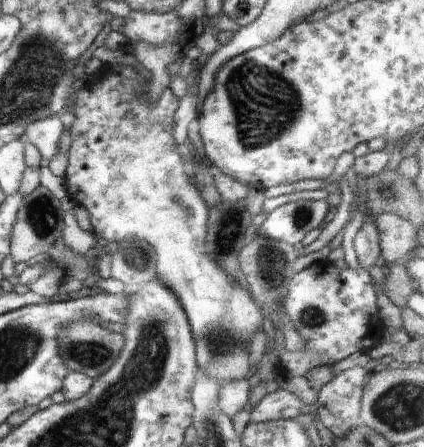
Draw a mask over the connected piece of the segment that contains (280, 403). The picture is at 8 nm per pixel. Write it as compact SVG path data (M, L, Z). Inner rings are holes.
M280 386L277 391L270 392L251 409L252 414L250 422L266 422L272 420L284 420L286 418L294 418L302 414L301 408L305 405L291 389Z

